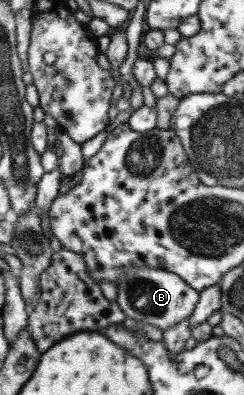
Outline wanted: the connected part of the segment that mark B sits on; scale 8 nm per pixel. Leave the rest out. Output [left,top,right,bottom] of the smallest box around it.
[117,266,200,331]

